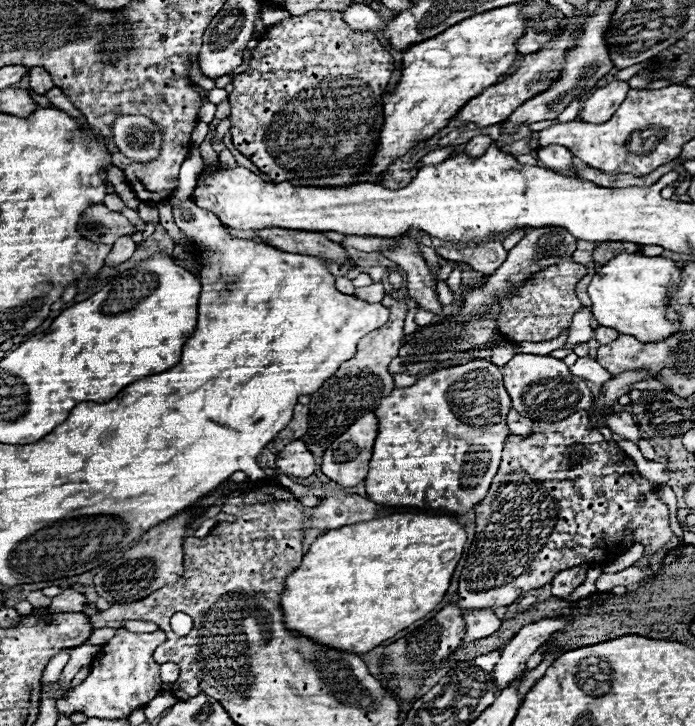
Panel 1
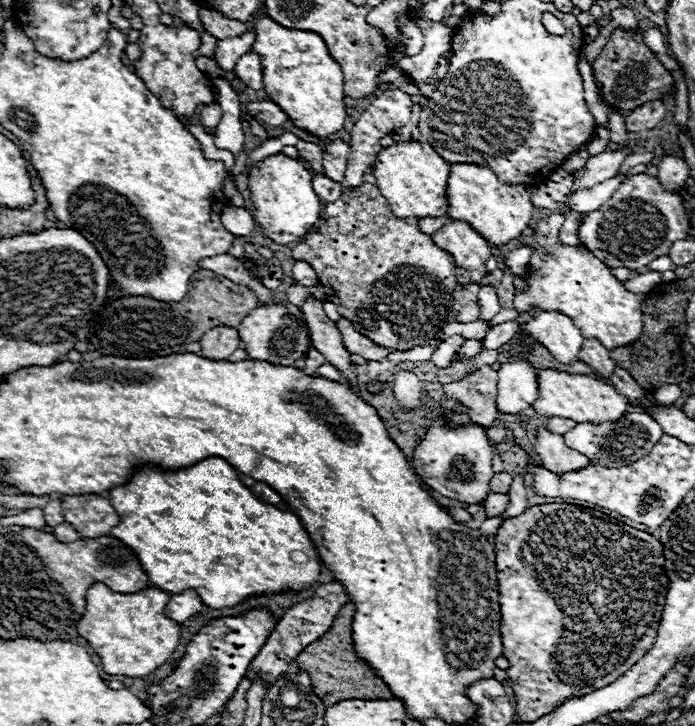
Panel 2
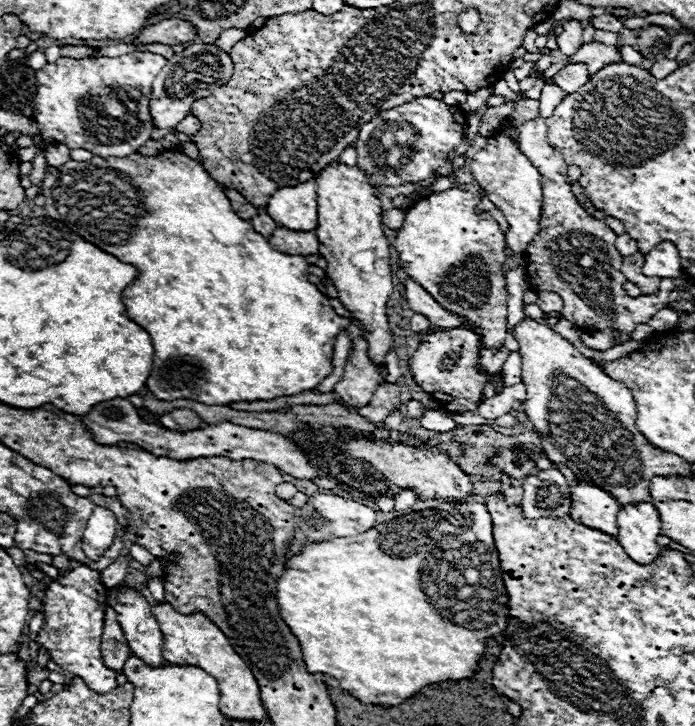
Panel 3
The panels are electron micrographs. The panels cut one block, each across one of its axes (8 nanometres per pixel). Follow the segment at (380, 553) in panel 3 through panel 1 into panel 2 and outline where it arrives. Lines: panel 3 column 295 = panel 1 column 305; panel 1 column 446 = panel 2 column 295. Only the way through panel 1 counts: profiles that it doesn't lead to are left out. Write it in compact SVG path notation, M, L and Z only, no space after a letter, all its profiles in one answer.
M210 456L198 464L192 464L188 468L180 468L180 470L162 470L158 466L142 466L140 470L134 472L134 476L122 484L116 486L112 490L108 490L108 500L110 504L116 508L116 514L120 514L120 524L114 526L110 530L110 536L118 538L120 542L124 542L128 548L134 550L134 554L138 556L140 564L144 566L144 570L148 570L148 578L152 582L152 586L170 592L170 594L180 594L184 590L196 590L198 596L202 598L202 602L210 608L232 608L236 604L240 604L244 598L252 596L252 594L266 594L266 592L280 592L282 588L292 588L292 590L304 590L308 588L312 582L316 582L318 574L320 574L320 566L318 566L318 552L308 536L308 532L304 530L300 518L292 512L282 512L272 504L264 504L260 502L240 480L238 480L238 470L226 462L224 458L218 456Z

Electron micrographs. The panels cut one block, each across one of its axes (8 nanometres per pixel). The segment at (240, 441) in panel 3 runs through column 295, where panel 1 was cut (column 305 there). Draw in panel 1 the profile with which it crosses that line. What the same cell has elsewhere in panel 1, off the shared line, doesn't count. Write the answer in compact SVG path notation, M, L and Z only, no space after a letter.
M302 440L290 442L282 452L278 452L278 460L276 460L276 468L282 474L292 474L292 476L312 476L318 468L314 454L308 450L308 446Z

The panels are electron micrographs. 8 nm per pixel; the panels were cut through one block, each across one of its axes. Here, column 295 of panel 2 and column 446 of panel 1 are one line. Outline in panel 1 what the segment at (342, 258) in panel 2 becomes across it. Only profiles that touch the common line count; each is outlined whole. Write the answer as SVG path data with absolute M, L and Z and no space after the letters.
M490 240L490 242L480 242L476 246L446 246L446 248L436 248L436 252L452 262L466 262L470 264L474 270L484 272L484 274L492 274L492 270L496 270L504 258L506 258L506 250L502 248L500 240Z

